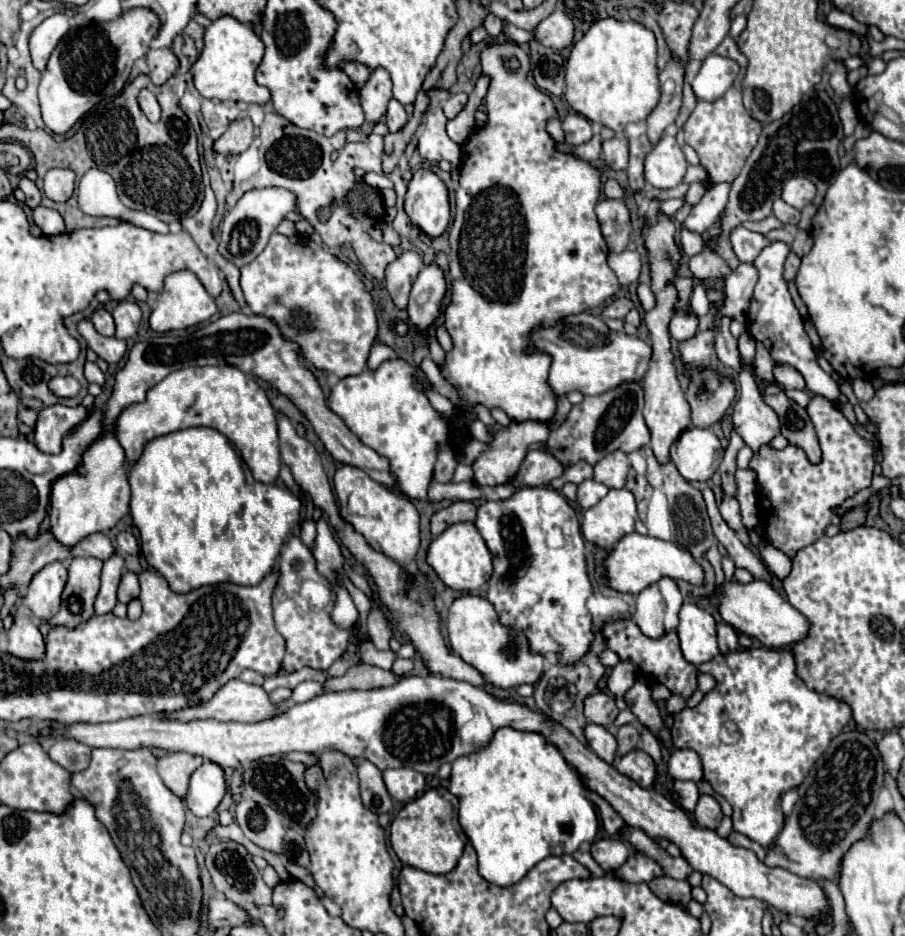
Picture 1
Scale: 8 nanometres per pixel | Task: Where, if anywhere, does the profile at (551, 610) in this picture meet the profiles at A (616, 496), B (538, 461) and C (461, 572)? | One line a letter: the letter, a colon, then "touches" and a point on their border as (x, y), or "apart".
A: touches (581, 532)
B: touches (534, 486)
C: touches (487, 549)

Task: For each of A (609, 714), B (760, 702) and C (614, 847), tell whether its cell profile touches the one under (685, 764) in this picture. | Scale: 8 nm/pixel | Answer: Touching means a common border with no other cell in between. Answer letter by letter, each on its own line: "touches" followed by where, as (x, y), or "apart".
A: apart
B: touches (697, 755)
C: apart

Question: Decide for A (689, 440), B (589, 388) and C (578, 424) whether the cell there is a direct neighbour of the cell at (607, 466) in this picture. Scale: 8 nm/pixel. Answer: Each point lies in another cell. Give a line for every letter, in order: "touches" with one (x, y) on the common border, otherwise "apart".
A: apart
B: apart
C: touches (610, 453)

